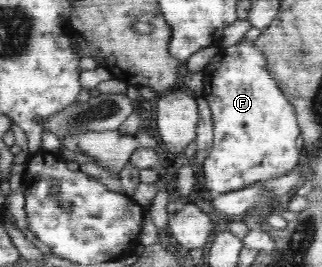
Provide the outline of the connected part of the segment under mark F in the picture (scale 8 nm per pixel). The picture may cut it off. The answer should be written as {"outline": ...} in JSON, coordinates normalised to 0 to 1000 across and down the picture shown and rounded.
{"outline":[[[745,154],[730,169],[683,180],[677,199],[671,199],[655,217],[655,228],[634,251],[630,273],[634,315],[640,322],[630,337],[630,367],[646,382],[661,442],[661,551],[658,562],[652,562],[652,577],[630,607],[627,644],[634,644],[634,697],[661,734],[658,764],[665,787],[671,787],[671,794],[689,794],[689,801],[742,805],[755,801],[776,775],[839,772],[839,757],[845,753],[851,764],[857,749],[848,749],[842,727],[823,712],[817,678],[832,674],[835,667],[863,667],[879,652],[894,652],[901,637],[913,637],[913,622],[919,622],[925,599],[932,599],[935,487],[925,446],[919,442],[913,393],[894,378],[882,345],[870,341],[863,307],[851,296],[851,281],[829,258],[829,217],[817,206],[817,191],[807,191],[792,176],[789,157]]]}

